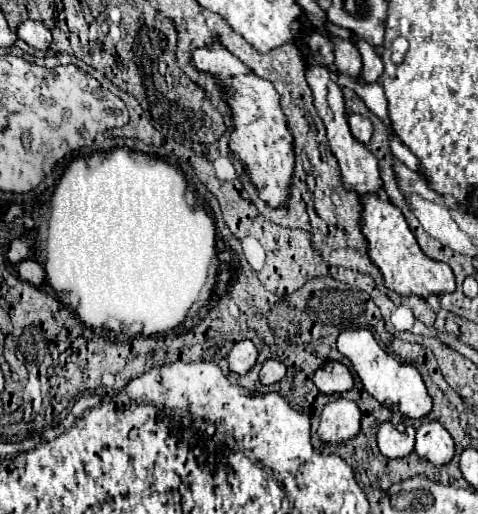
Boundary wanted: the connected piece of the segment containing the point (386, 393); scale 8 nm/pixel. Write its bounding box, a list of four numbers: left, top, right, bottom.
[338,329,432,419]

